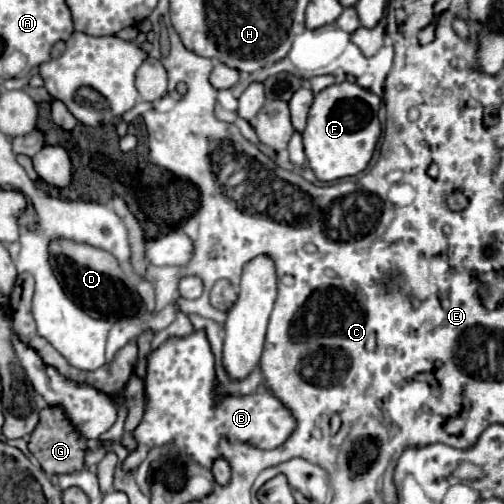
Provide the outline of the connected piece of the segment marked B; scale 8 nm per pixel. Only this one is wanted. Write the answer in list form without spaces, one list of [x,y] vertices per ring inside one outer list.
[[[195,331],[185,339],[169,339],[149,357],[145,391],[147,407],[141,425],[135,429],[137,451],[129,453],[124,471],[136,469],[147,451],[169,441],[177,443],[181,453],[193,457],[203,467],[219,457],[219,439],[239,439],[261,449],[275,449],[287,441],[295,429],[295,419],[271,391],[255,391],[245,397],[225,397],[219,405],[213,403],[215,389],[215,359],[203,331]]]

